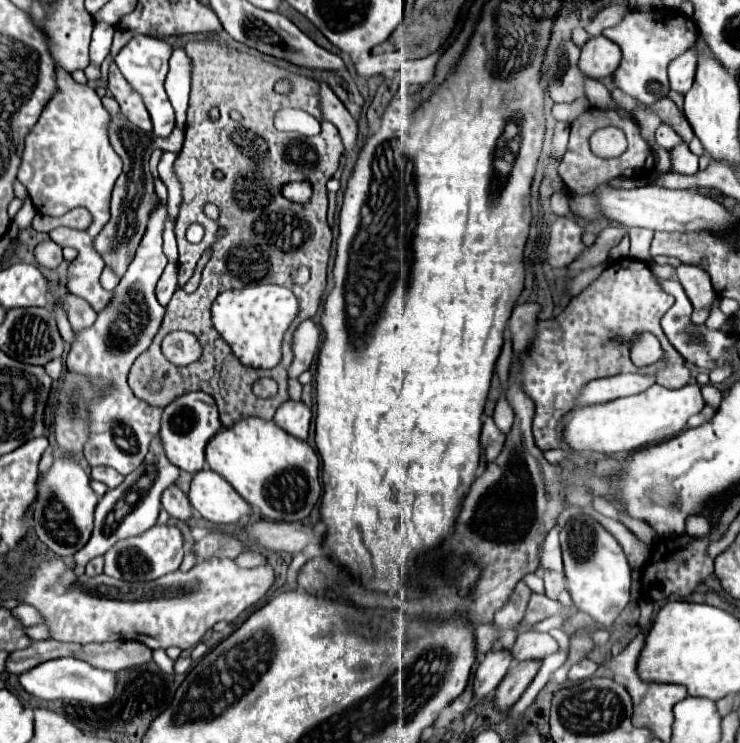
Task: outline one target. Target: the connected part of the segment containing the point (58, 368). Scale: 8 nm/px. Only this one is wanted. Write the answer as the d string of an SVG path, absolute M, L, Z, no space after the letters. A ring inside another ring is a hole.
M56 358L56 360L50 360L50 362L44 366L44 370L48 372L48 376L50 376L52 380L60 380L60 376L62 376L62 370L64 370L64 362L62 362L60 358Z

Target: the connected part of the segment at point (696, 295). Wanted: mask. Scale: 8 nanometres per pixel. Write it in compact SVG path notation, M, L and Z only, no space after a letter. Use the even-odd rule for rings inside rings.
M678 266L676 268L678 280L684 288L684 292L688 294L694 310L712 310L712 302L716 298L716 292L708 280L708 274L702 268L692 268L692 266Z

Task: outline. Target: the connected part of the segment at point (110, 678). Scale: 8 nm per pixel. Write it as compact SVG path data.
M56 658L20 674L20 684L28 694L42 700L80 700L100 706L112 700L116 692L116 674L96 670L78 658Z

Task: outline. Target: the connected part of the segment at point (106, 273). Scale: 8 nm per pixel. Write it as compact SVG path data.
M104 268L104 270L102 270L102 274L100 274L100 284L104 286L104 290L114 290L118 282L120 282L120 280L116 280L116 274L114 274L110 268Z

